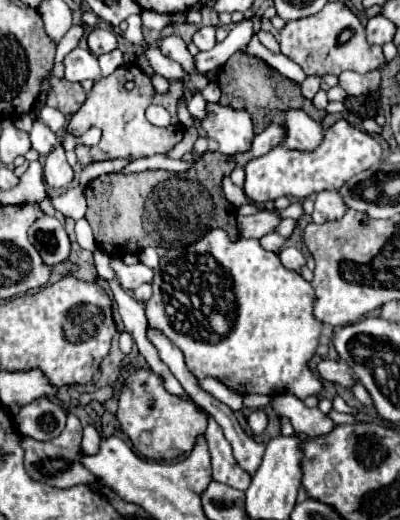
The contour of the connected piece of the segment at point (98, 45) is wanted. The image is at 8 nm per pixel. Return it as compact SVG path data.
M95 27L89 33L89 37L87 37L87 45L89 45L91 53L95 57L99 57L103 53L109 53L109 51L117 49L117 37L115 37L115 33L111 29L99 29L99 27Z

